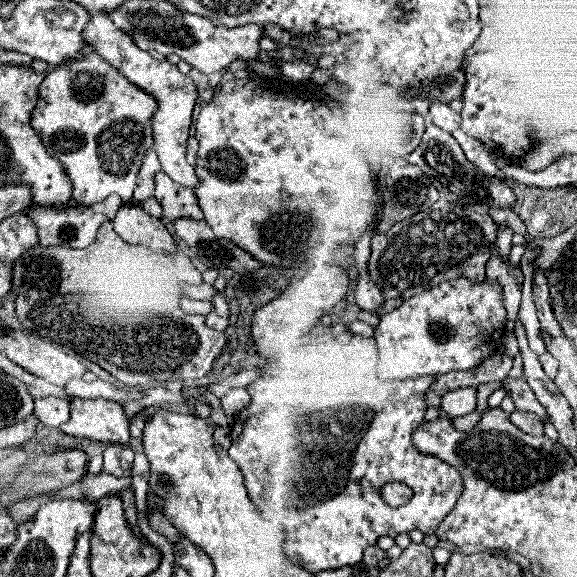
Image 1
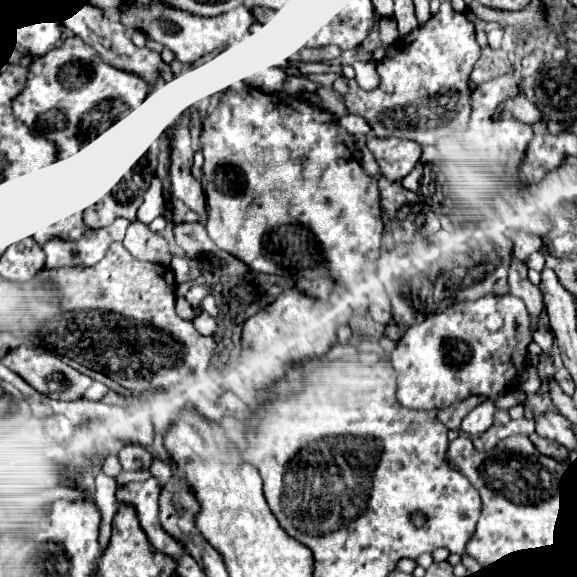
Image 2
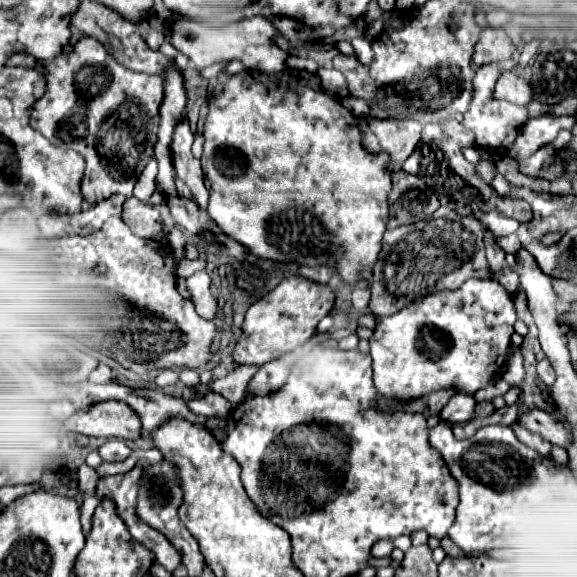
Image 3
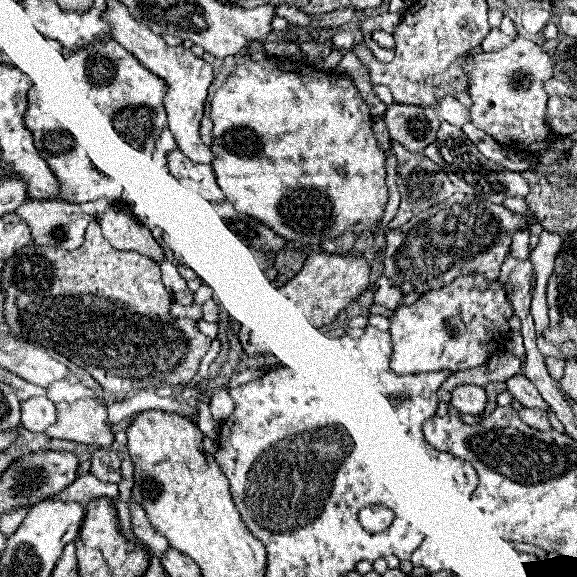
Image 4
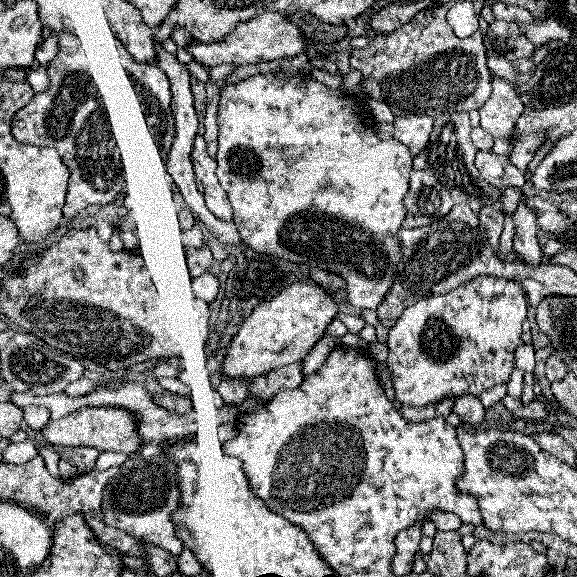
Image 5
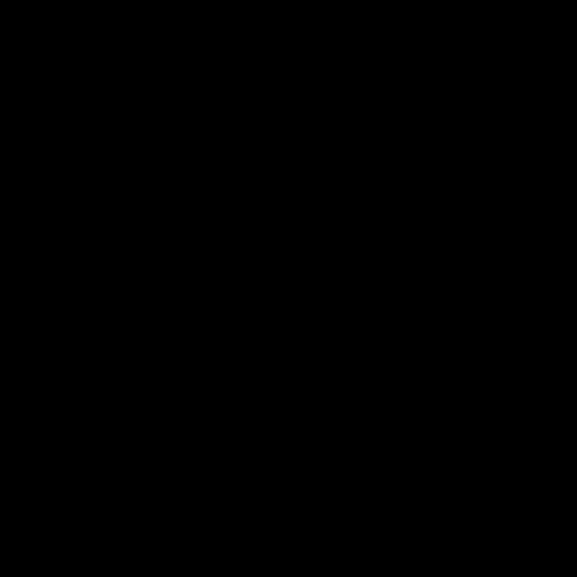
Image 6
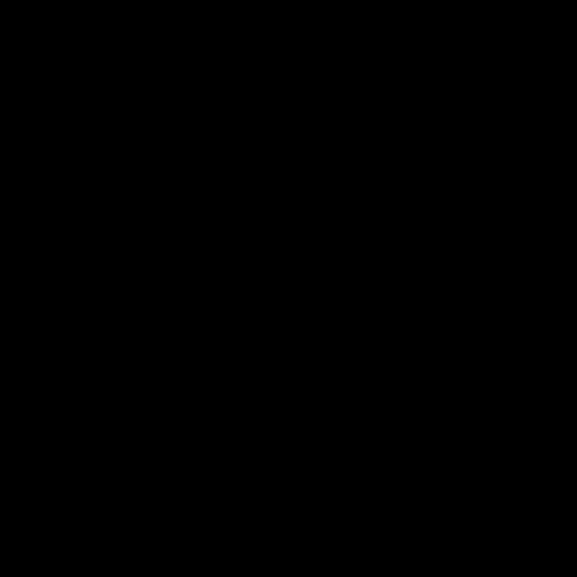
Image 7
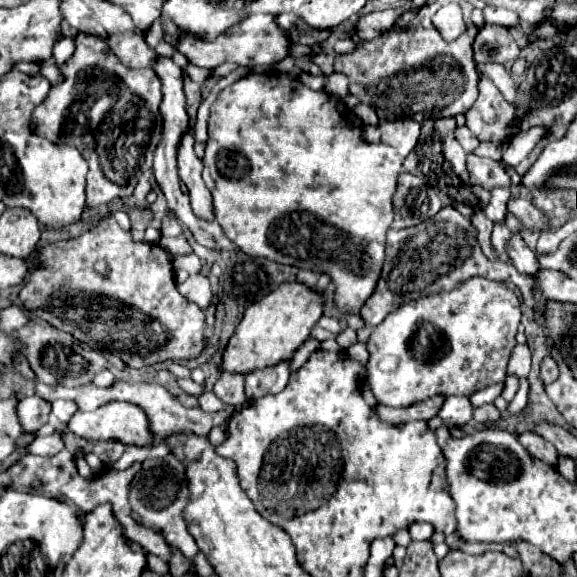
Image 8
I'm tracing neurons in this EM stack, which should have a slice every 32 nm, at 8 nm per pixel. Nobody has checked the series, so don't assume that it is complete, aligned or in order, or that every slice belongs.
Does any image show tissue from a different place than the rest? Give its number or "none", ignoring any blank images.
none

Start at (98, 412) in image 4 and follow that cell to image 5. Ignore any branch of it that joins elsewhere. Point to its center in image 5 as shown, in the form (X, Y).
(108, 428)

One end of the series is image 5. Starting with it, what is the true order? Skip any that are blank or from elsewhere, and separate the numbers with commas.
5, 8, 3, 2, 1, 4

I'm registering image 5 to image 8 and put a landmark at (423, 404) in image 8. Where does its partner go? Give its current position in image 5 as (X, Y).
(440, 400)

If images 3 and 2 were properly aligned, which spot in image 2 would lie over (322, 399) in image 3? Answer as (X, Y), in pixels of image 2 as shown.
(345, 415)

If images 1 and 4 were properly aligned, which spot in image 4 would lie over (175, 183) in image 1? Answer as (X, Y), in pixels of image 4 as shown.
(192, 162)

